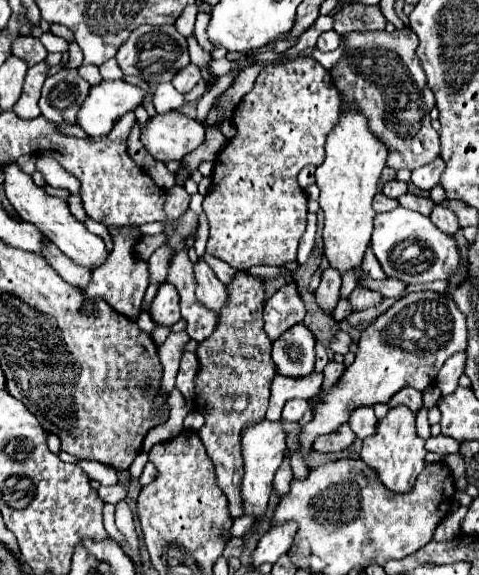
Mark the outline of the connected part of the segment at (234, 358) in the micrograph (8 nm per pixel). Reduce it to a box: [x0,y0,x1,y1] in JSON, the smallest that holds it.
[194,271,276,519]

